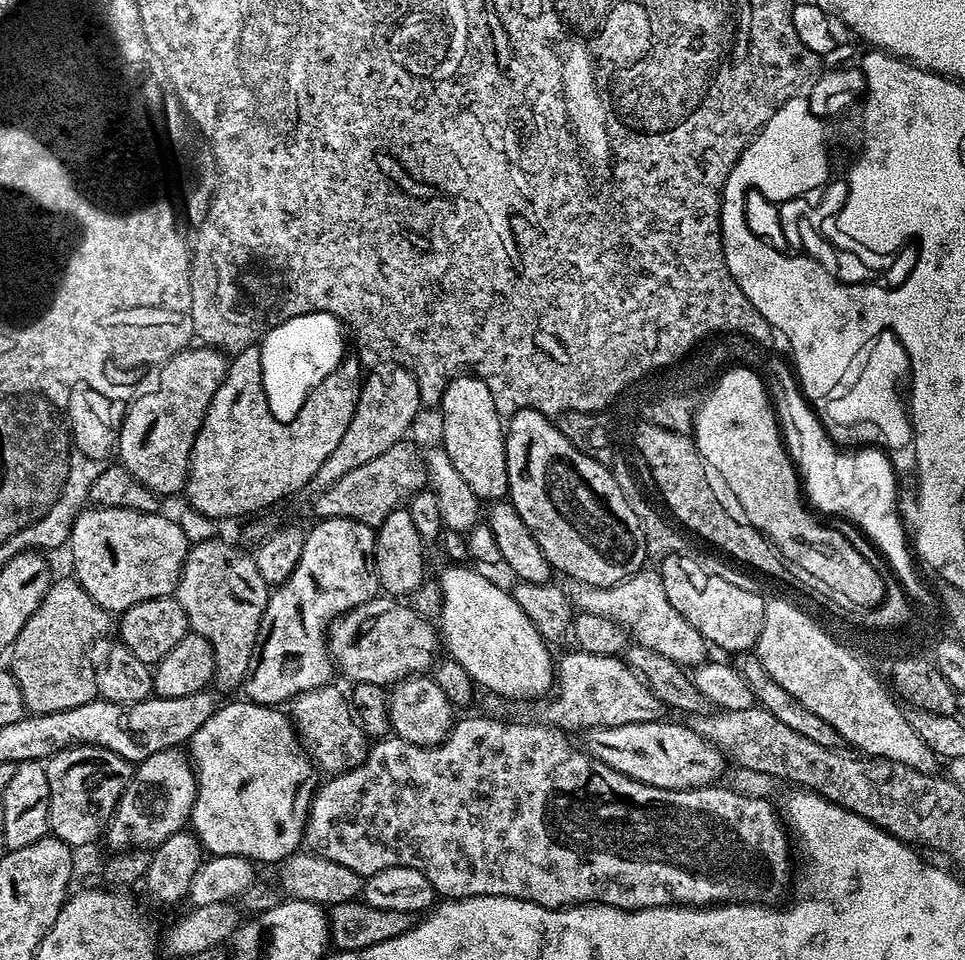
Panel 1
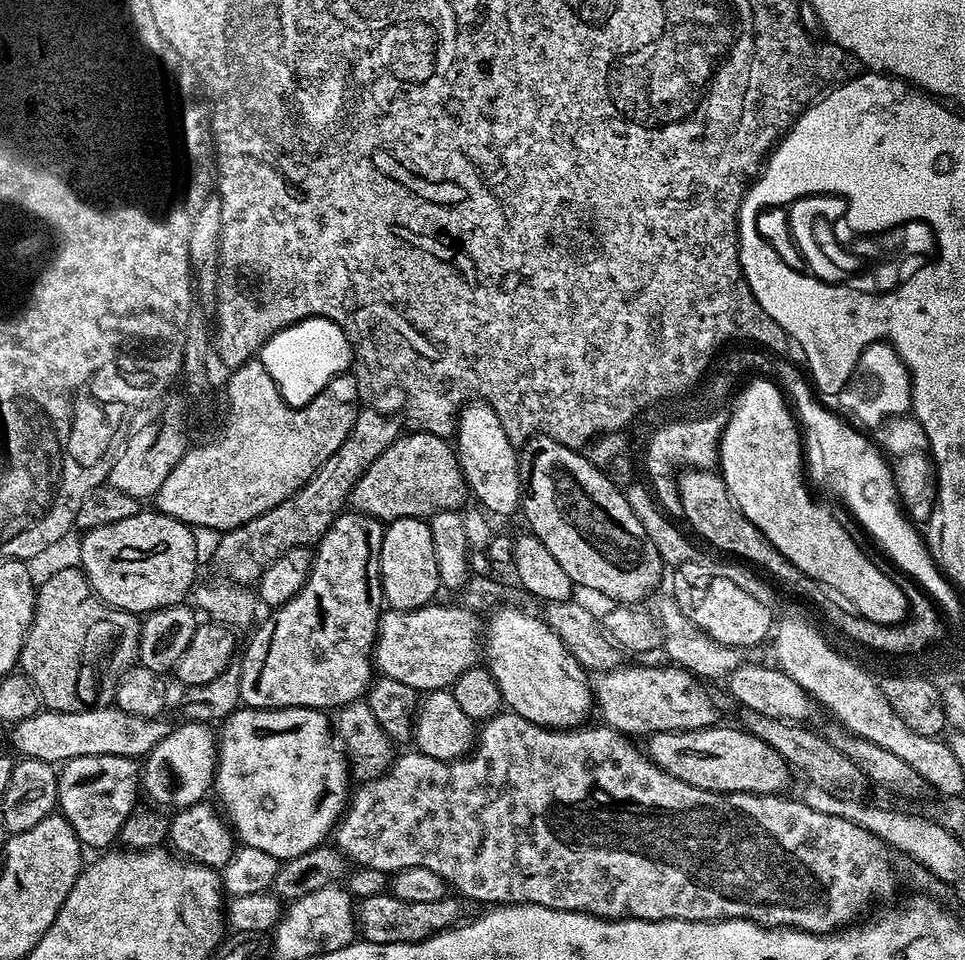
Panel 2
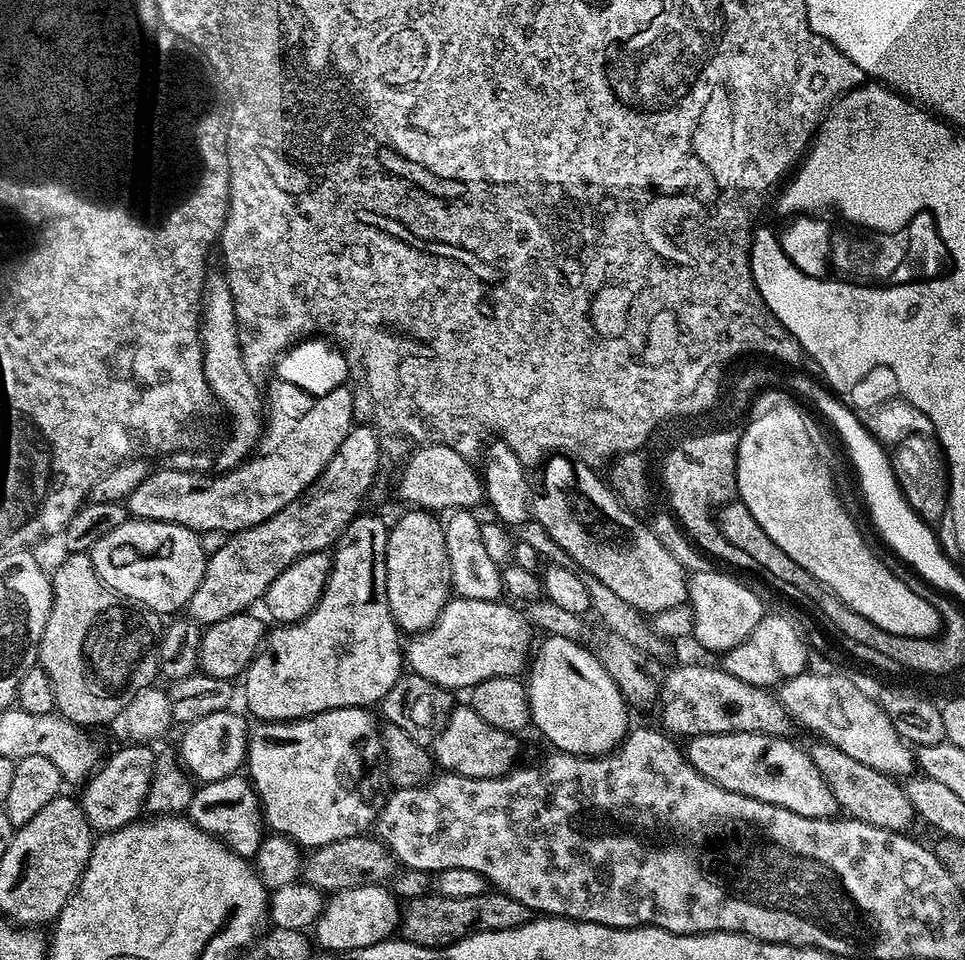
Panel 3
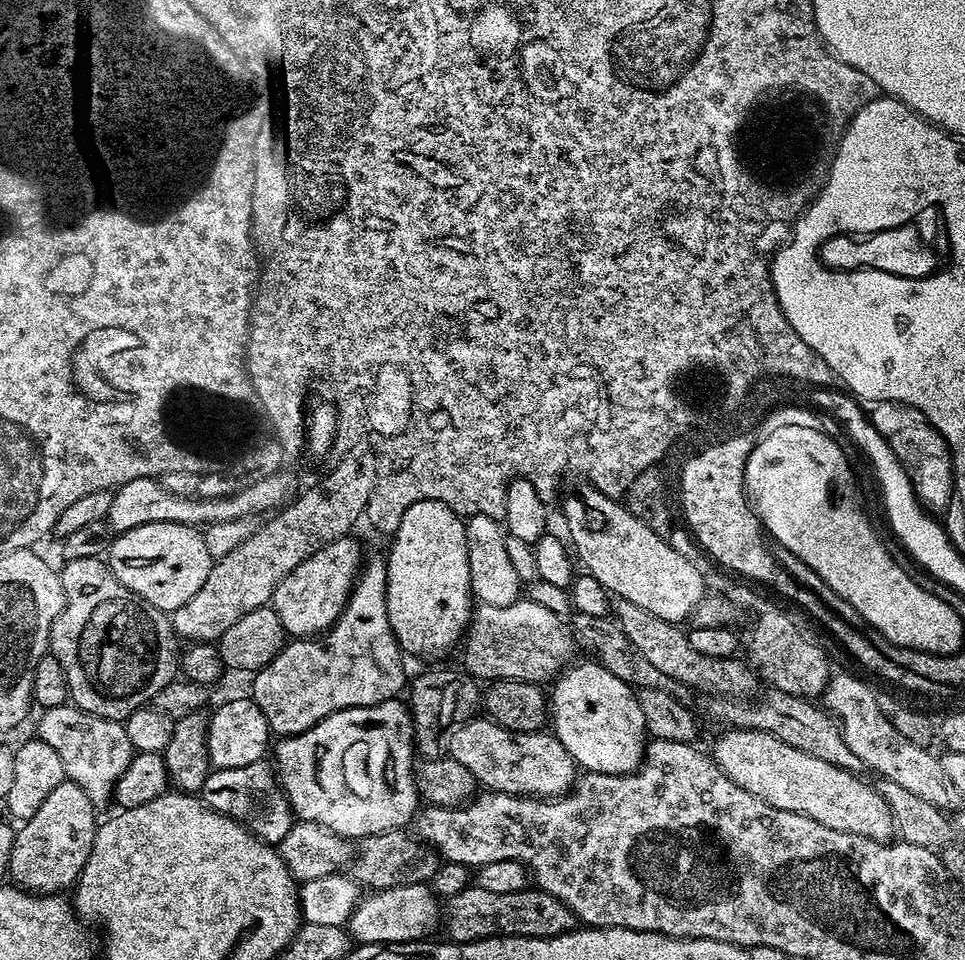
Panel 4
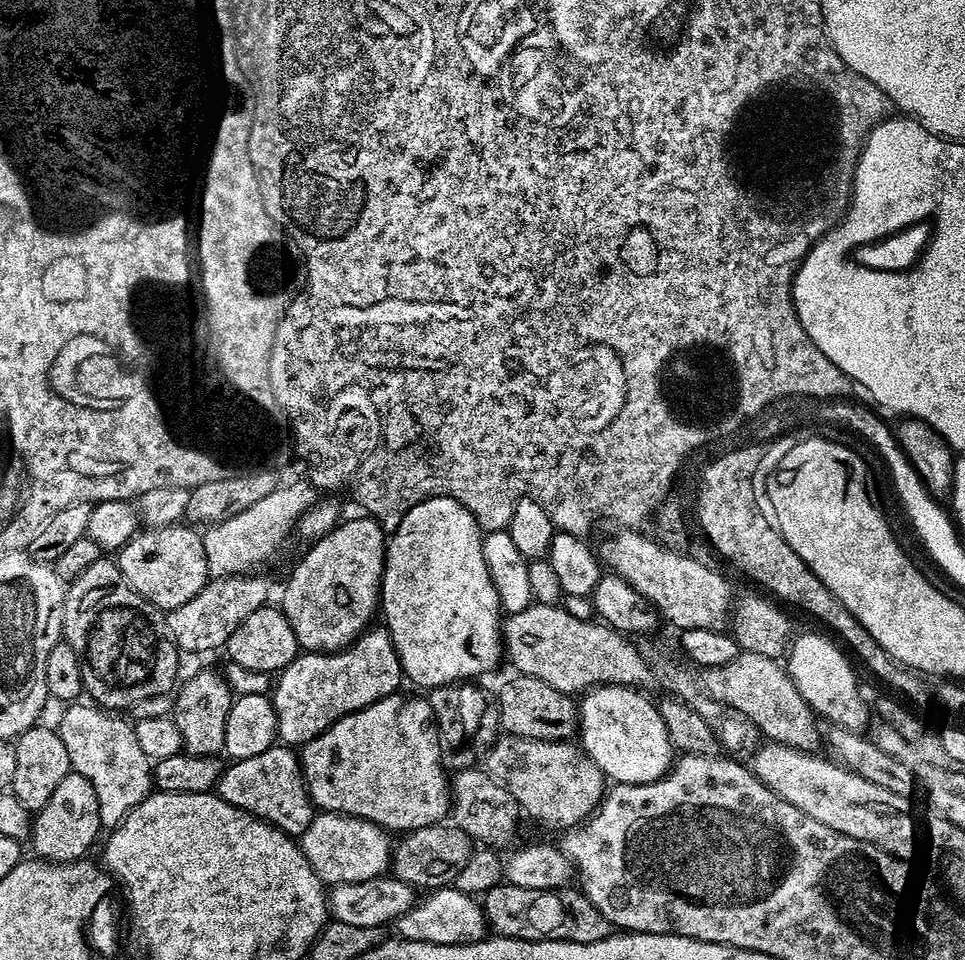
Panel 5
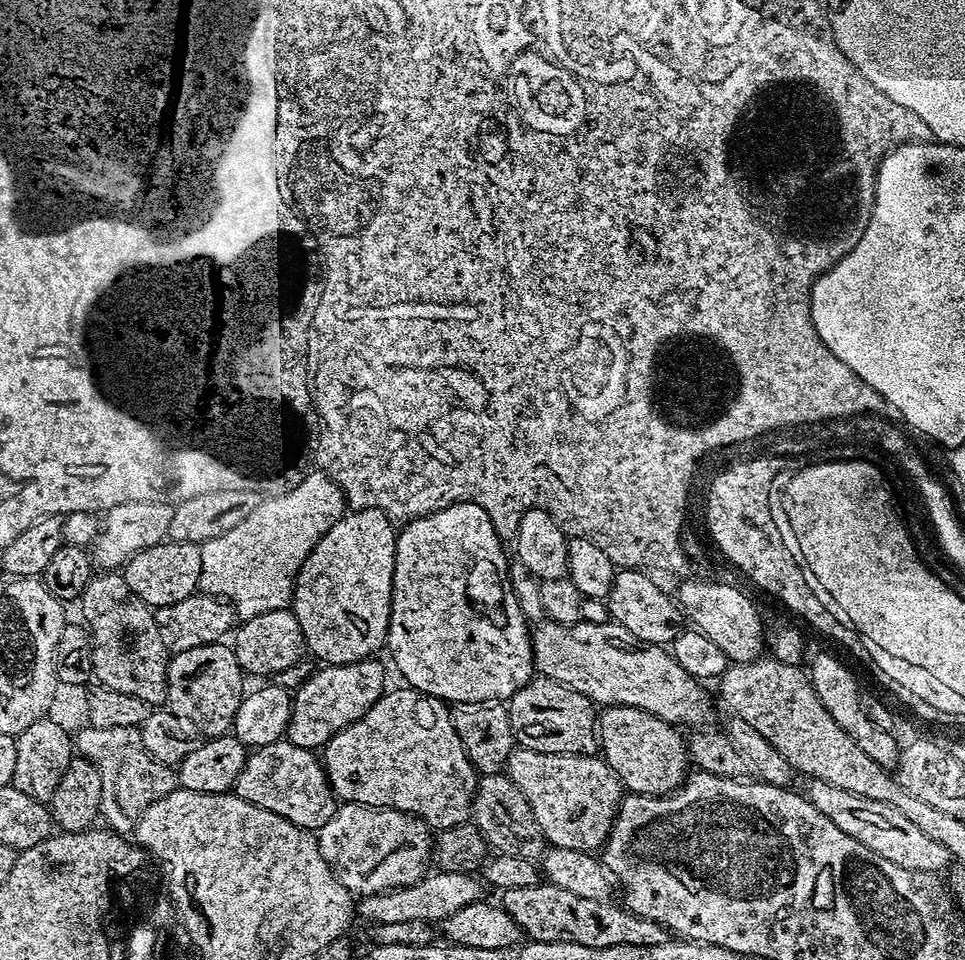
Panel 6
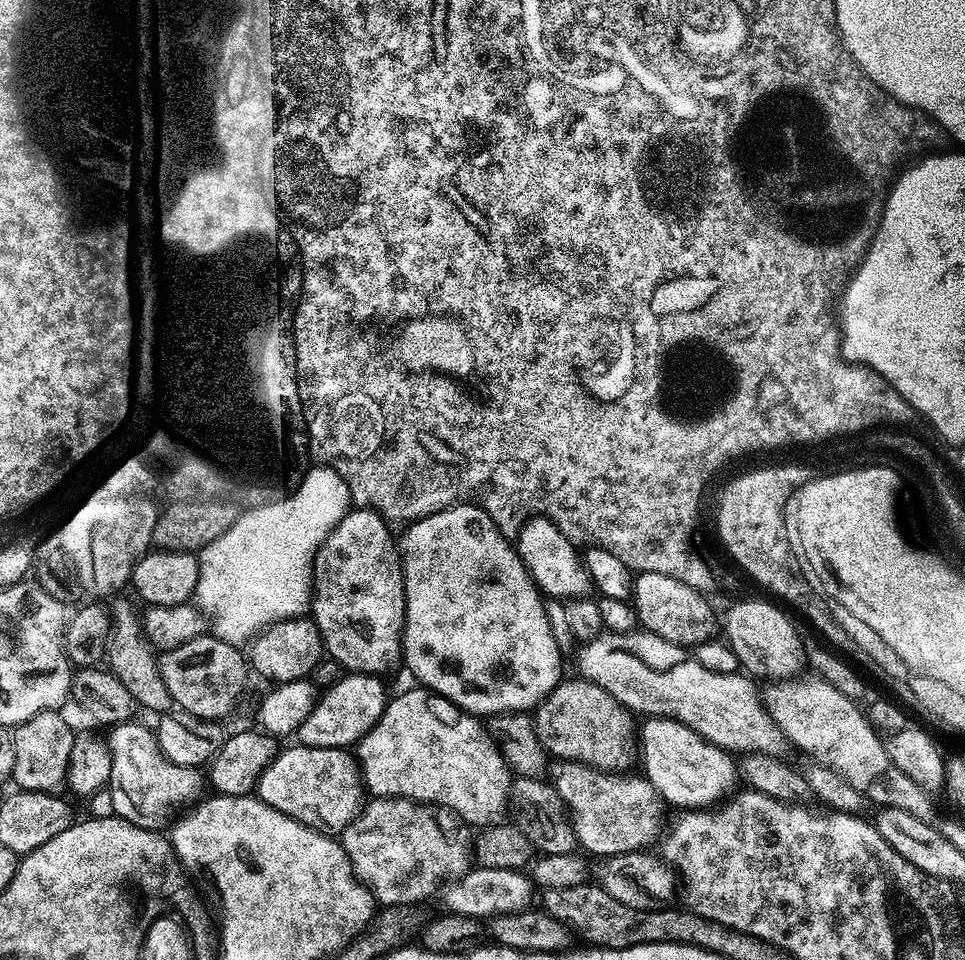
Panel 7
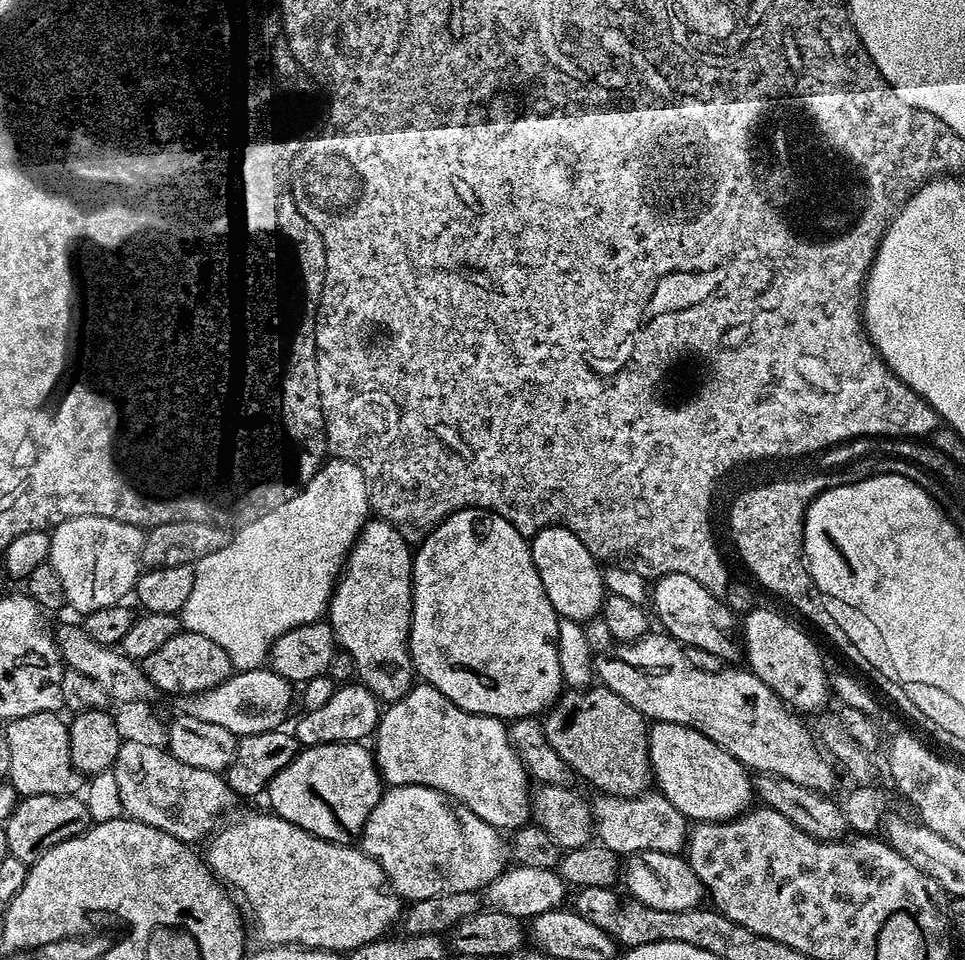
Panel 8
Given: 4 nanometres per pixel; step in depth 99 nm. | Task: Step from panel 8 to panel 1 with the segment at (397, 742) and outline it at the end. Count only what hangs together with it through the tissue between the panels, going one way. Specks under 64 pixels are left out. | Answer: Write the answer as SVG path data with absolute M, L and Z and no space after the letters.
M239 698L233 704L221 703L216 712L192 735L190 741L190 763L193 772L196 774L196 801L192 807L192 819L190 828L200 841L200 847L205 853L212 856L220 855L238 855L244 859L253 862L261 860L264 864L279 865L293 852L301 847L304 838L304 824L308 820L308 805L312 803L313 795L318 787L318 780L312 777L314 765L307 752L304 751L304 745L289 717L285 715L279 707L269 706L267 704L254 704L247 698Z

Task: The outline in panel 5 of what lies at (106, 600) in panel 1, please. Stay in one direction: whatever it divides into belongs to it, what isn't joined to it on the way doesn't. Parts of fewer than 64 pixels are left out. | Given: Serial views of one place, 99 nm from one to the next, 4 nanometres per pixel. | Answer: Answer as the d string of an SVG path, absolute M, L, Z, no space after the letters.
M178 523L137 531L118 552L118 567L128 585L161 610L171 610L190 602L210 579L203 535L195 527L184 527L183 523Z

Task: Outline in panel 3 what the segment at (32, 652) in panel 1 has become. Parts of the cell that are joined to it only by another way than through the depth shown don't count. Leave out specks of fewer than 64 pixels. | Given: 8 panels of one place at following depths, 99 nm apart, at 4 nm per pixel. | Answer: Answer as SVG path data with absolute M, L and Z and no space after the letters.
M68 552L65 560L51 573L51 578L52 609L50 618L46 618L46 626L42 630L36 658L38 667L47 674L52 683L55 711L65 720L71 720L72 723L81 726L108 724L112 720L111 708L114 708L114 704L111 699L96 700L100 699L97 693L88 691L84 649L96 625L106 613L112 611L118 597L112 589L104 586L94 570L88 552Z

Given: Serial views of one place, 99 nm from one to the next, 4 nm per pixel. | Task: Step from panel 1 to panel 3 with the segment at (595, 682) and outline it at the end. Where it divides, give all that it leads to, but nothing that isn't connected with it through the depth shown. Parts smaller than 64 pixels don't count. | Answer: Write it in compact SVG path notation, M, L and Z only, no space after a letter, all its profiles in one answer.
M684 664L659 685L660 720L669 733L677 732L683 738L720 733L762 733L783 737L792 727L792 720L770 693L765 687L739 680L721 667Z

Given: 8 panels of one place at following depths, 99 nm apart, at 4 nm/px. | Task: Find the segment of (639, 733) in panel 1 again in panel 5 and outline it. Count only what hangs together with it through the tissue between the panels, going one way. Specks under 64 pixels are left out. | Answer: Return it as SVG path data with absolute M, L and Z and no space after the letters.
M764 742L751 757L750 767L778 798L790 802L790 806L798 806L798 810L810 818L818 818L822 826L873 844L891 856L911 857L916 848L916 824L904 809L905 799L828 760L823 760L820 754L802 752L786 744Z

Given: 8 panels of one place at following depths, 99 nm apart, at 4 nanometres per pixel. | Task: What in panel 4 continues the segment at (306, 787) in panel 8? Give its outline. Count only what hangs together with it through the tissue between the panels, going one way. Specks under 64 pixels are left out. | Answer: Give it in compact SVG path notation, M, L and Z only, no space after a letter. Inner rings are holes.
M267 759L259 760L250 766L242 766L241 768L217 768L209 771L202 789L203 803L215 812L224 808L224 811L221 812L223 816L229 816L232 812L236 812L234 820L250 826L251 831L267 843L273 846L279 845L280 840L283 839L293 823L294 816L290 811L287 795L270 795L272 776L274 780L274 768ZM258 792L260 792L260 801L256 803L255 795Z

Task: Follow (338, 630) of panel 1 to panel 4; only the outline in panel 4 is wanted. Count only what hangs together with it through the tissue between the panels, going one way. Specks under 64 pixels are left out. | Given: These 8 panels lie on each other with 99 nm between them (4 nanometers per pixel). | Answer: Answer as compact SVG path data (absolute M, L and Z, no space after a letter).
M527 598L516 600L510 606L480 604L470 616L462 648L463 644L465 670L483 682L551 681L573 659L574 651L569 625L546 610L546 606L538 606L538 602Z

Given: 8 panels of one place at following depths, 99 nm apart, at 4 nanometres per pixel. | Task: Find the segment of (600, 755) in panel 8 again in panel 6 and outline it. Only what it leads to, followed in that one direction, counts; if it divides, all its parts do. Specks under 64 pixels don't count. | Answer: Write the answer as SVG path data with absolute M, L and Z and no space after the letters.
M540 674L530 681L522 690L518 690L507 701L506 711L512 723L512 733L516 735L517 745L521 748L538 750L542 754L592 754L598 748L598 712L591 700L578 690L566 686L562 682L552 680Z

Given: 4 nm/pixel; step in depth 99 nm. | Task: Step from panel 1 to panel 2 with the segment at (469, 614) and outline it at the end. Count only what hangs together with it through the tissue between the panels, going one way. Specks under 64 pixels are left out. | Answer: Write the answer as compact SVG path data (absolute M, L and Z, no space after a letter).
M514 606L497 607L500 609L486 620L486 635L482 640L486 667L494 682L498 682L501 701L522 718L544 728L581 727L587 721L584 719L594 712L589 673L539 615L527 616L510 607Z

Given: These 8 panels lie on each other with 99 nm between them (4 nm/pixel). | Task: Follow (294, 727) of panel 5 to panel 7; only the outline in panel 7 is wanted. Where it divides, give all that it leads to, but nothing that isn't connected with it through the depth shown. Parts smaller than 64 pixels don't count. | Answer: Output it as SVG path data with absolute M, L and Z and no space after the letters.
M344 674L336 684L325 687L319 693L316 705L306 714L303 722L296 727L294 740L297 745L306 748L342 748L351 749L359 745L360 740L382 718L386 695L385 681L379 676L361 676Z

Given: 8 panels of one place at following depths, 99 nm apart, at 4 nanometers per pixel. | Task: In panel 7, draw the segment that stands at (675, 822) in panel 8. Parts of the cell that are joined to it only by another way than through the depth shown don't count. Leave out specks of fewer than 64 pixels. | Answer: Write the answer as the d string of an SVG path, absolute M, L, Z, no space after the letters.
M571 762L561 763L559 767L554 787L570 813L576 843L585 853L609 858L624 852L639 852L661 839L666 804L643 775L609 774L589 764Z

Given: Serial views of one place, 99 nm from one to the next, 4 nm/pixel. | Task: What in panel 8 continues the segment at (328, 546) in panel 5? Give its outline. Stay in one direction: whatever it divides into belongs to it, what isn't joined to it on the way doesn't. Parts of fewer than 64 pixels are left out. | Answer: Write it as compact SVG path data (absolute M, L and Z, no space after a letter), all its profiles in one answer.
M372 518L365 523L360 529L360 533L356 535L356 540L352 547L349 548L347 557L342 565L342 571L337 579L336 586L332 590L332 599L328 602L328 610L326 613L327 623L332 625L332 632L336 635L336 643L341 649L349 652L355 664L355 675L358 677L359 683L370 689L376 695L376 699L381 702L391 702L400 700L405 696L412 687L414 687L414 669L412 667L412 655L408 649L408 639L410 638L410 626L412 625L412 558L413 549L408 549L408 544L404 541L405 533L401 529L387 524L385 520Z

